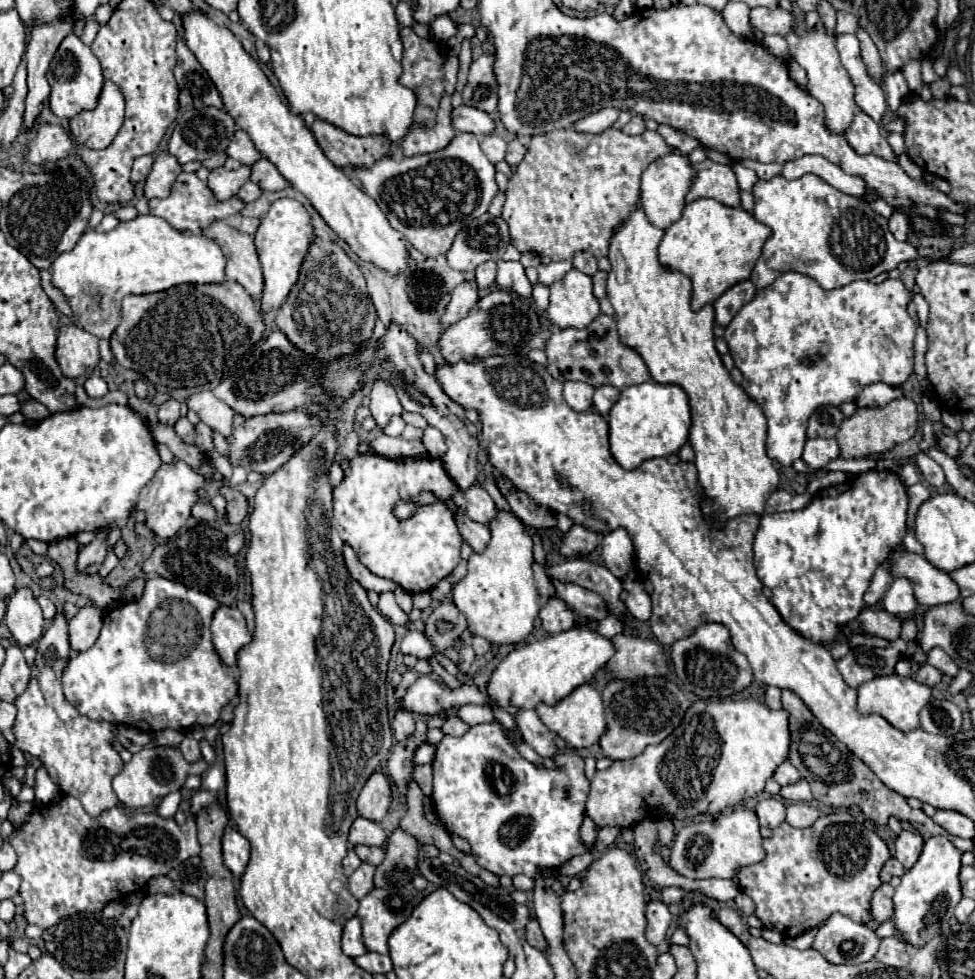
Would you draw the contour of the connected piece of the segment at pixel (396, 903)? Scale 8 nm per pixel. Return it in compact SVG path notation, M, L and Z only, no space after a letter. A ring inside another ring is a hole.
M371 890L361 902L357 916L363 926L363 942L367 950L387 954L389 934L403 924L413 912L413 892L393 890Z

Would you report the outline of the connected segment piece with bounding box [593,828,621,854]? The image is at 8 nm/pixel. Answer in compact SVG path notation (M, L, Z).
M607 828L607 830L599 830L597 834L597 840L595 840L595 846L593 846L593 854L599 854L599 852L605 852L607 846L611 846L617 838L617 834L621 832L621 828Z

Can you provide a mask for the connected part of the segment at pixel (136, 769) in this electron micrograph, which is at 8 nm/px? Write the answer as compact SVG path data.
M157 746L157 748L143 748L139 752L133 754L131 762L123 766L123 770L113 778L113 790L117 794L117 798L121 802L125 802L127 806L133 808L147 808L157 804L161 798L165 798L171 792L177 792L183 788L187 776L191 772L195 772L197 776L201 776L207 770L207 762L205 760L197 760L197 762L187 762L183 758L183 754L179 752L179 748L171 748L171 746Z

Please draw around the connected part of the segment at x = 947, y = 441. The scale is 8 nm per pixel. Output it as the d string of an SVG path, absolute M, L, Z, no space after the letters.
M951 434L951 436L941 436L939 442L937 442L937 446L939 446L939 450L943 450L943 452L945 452L947 456L951 456L951 458L955 458L957 452L959 452L959 440L957 440L955 434Z

